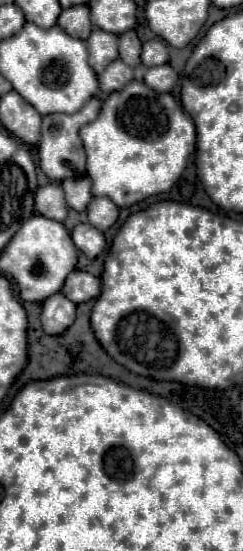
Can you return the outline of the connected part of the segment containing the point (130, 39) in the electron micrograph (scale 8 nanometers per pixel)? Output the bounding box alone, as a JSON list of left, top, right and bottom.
[119,31,141,67]

